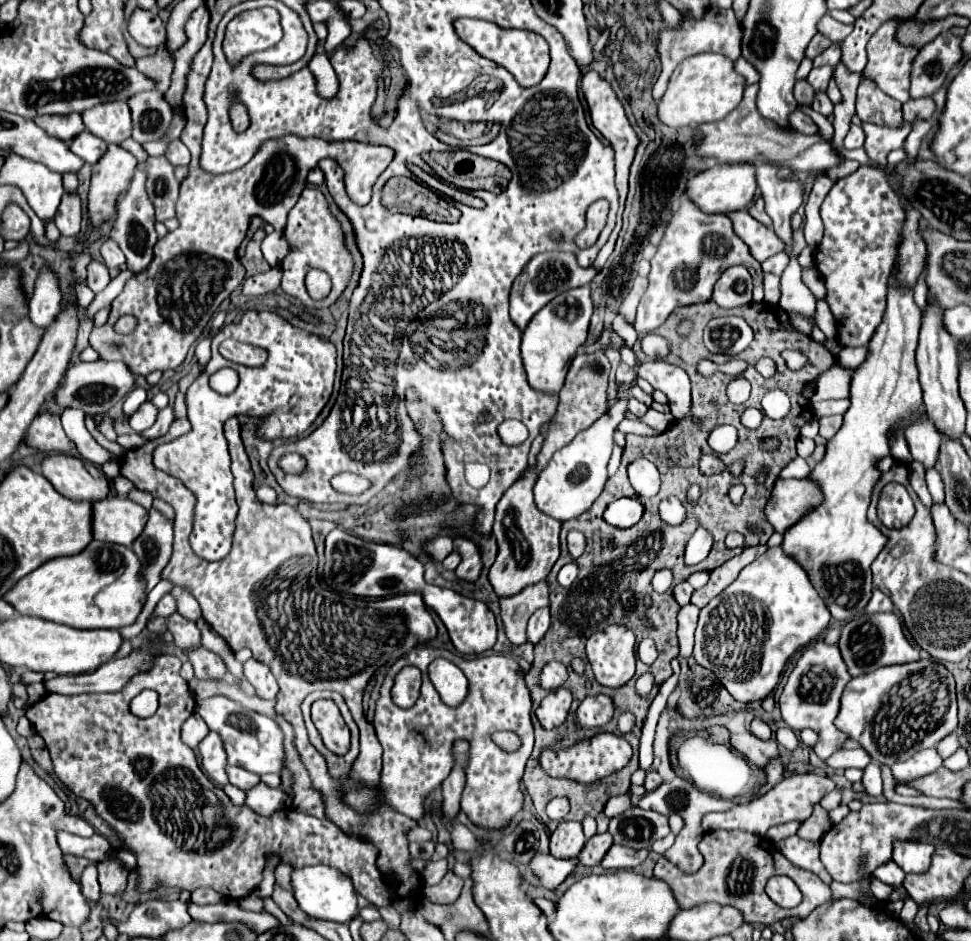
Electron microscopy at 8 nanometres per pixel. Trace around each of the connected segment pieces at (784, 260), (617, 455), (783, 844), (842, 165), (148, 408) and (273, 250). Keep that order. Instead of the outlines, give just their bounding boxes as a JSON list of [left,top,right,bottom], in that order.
[[762,253,788,275],[607,443,623,477],[776,837,832,883],[828,159,860,181],[130,401,158,433],[262,231,290,267]]

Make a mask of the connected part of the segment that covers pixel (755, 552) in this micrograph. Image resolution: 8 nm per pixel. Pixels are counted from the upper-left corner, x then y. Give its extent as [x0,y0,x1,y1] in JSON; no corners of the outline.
[692,545,768,607]

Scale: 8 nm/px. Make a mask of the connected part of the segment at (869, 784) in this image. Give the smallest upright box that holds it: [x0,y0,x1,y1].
[862,763,882,797]

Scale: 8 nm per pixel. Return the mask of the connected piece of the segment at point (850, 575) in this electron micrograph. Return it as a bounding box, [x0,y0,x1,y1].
[767,273,923,621]

